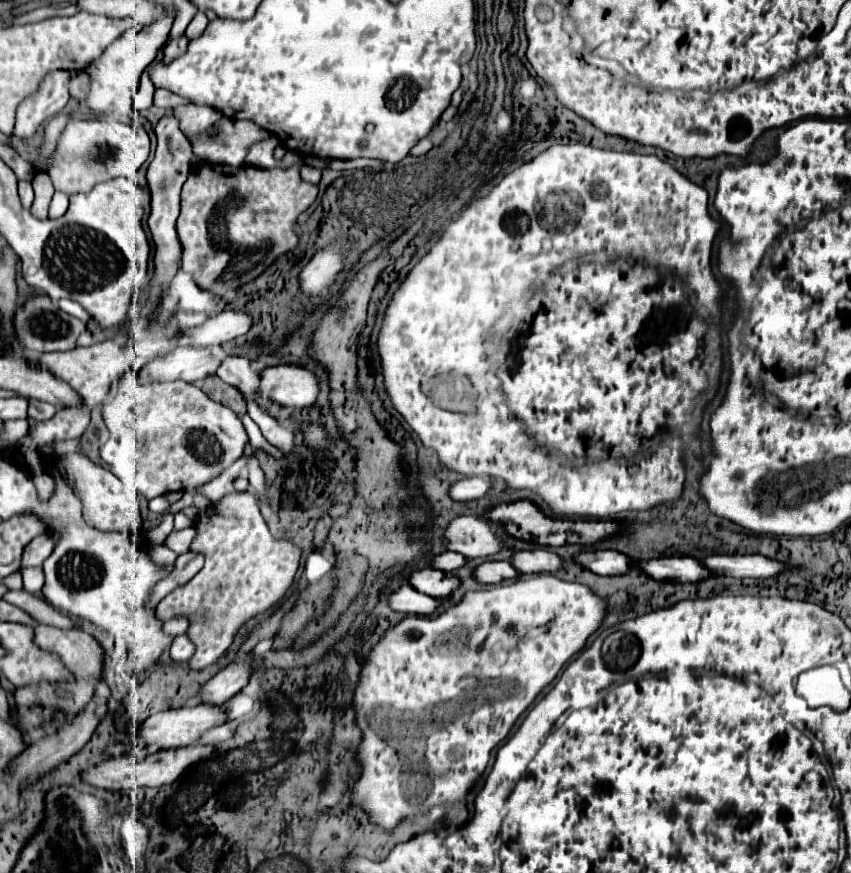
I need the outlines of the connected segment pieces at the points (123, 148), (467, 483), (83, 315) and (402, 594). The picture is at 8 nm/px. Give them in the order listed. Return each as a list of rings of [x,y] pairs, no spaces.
[[[71,119],[63,133],[59,135],[53,163],[49,169],[51,181],[57,191],[65,195],[75,195],[79,191],[91,191],[101,181],[111,181],[117,177],[135,179],[139,167],[149,155],[149,135],[139,125],[125,125],[117,121],[77,121]]]
[[[469,477],[469,479],[461,479],[453,483],[447,495],[453,501],[473,501],[473,499],[483,497],[487,491],[489,491],[489,481],[479,479],[479,477]]]
[[[61,299],[61,301],[59,301],[59,307],[61,307],[65,313],[69,313],[69,315],[73,315],[73,317],[81,319],[83,323],[87,323],[87,321],[89,321],[89,313],[87,313],[79,303],[75,303],[75,301]]]
[[[401,585],[397,591],[389,595],[389,607],[399,613],[413,613],[413,615],[431,615],[439,609],[439,601],[415,591],[409,585]]]

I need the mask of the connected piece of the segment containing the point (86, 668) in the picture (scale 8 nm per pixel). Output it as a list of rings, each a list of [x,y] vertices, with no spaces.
[[[37,625],[35,627],[35,645],[43,651],[59,655],[61,663],[71,671],[71,675],[75,675],[75,679],[71,683],[37,683],[37,685],[19,687],[15,691],[15,701],[19,707],[31,707],[37,703],[47,705],[49,703],[49,705],[55,705],[55,709],[63,709],[63,713],[65,713],[63,719],[55,721],[55,725],[61,725],[71,715],[83,711],[87,707],[87,703],[93,699],[95,687],[103,675],[105,653],[93,635],[89,635],[85,631],[65,631],[65,629],[57,629],[57,627],[49,627],[49,625]]]

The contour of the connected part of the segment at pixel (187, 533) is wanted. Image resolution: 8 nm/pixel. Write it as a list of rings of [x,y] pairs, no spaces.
[[[191,527],[189,529],[181,529],[181,531],[171,531],[167,535],[167,539],[163,541],[163,545],[173,549],[177,555],[181,555],[181,553],[189,551],[189,543],[191,543],[193,537],[195,537],[195,531]]]

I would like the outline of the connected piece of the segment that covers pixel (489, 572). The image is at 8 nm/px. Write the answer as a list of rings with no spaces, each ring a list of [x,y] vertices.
[[[485,561],[473,569],[473,577],[479,583],[501,583],[503,579],[515,579],[517,571],[509,561]]]

